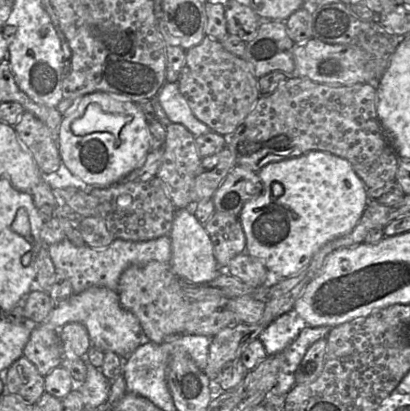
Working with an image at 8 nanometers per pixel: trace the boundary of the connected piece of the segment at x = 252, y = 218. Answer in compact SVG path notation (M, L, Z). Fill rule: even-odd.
M312 150L296 158L271 162L257 173L263 190L259 196L244 204L238 216L246 238L245 251L260 260L268 271L274 272L280 279L293 276L305 268L327 242L350 233L369 202L367 188L351 163L330 152ZM274 183L283 186L284 192L279 197L273 195Z

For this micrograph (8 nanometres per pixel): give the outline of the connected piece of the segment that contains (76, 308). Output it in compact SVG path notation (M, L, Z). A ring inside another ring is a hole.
M92 286L79 294L72 294L63 305L56 306L41 324L60 330L70 322L86 327L92 345L121 357L131 355L145 339L139 320L121 304L118 292L103 286Z

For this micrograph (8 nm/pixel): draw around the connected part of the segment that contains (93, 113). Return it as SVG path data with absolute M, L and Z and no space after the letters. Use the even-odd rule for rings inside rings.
M91 103L84 114L72 123L71 129L78 136L99 131L111 132L115 136L118 146L120 131L131 119L130 116L108 113L99 104Z

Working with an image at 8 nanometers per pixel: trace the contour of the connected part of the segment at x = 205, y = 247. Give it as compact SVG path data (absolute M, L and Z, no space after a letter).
M181 208L176 210L170 238L172 247L171 268L179 278L197 284L207 284L223 271L215 259L209 234L204 225L198 221L192 209Z

